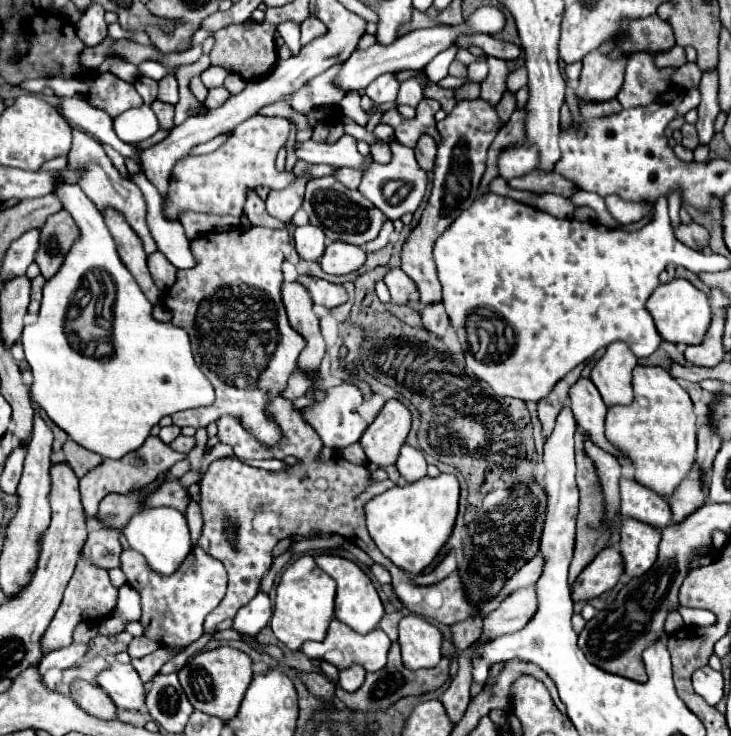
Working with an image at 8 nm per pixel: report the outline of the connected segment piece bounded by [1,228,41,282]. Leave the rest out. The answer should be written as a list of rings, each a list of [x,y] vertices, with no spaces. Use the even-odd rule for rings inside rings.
[[[29,230],[25,232],[21,238],[17,238],[5,258],[3,258],[3,266],[1,266],[1,282],[13,278],[13,276],[21,276],[25,274],[27,266],[35,260],[35,254],[37,254],[37,248],[39,248],[39,230]]]

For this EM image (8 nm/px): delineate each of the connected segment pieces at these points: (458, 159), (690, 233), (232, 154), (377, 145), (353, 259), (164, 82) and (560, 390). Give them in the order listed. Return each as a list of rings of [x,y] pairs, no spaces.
[[[483,98],[457,102],[453,112],[447,114],[445,120],[437,122],[439,142],[433,166],[433,190],[419,224],[411,230],[401,248],[401,270],[417,284],[423,304],[441,300],[441,284],[437,280],[435,260],[431,254],[433,242],[461,214],[461,210],[469,208],[469,204],[475,200],[475,194],[479,194],[479,182],[481,174],[485,172],[487,150],[495,140],[499,128],[501,120],[497,108]]]
[[[681,224],[679,228],[675,228],[675,236],[687,244],[689,248],[695,248],[695,250],[705,250],[709,246],[709,230],[699,226],[699,224]]]
[[[251,116],[233,130],[233,136],[215,152],[205,156],[181,158],[169,178],[169,190],[165,196],[165,216],[177,220],[183,212],[207,212],[217,216],[242,216],[248,189],[258,186],[285,188],[293,184],[295,174],[277,172],[275,156],[287,144],[291,134],[291,122],[287,118]]]
[[[375,140],[371,144],[371,156],[373,160],[381,162],[381,164],[387,164],[391,160],[391,152],[389,152],[389,142],[383,142],[383,140]]]
[[[331,242],[325,248],[323,258],[319,260],[321,268],[327,274],[349,274],[359,270],[365,264],[365,250],[361,246],[345,244],[345,242]]]
[[[168,73],[158,82],[157,99],[165,103],[177,104],[179,100],[178,82],[172,74]]]
[[[577,366],[573,372],[569,372],[569,376],[565,376],[565,380],[561,380],[561,384],[557,384],[557,388],[553,388],[553,392],[549,392],[549,396],[545,396],[545,400],[539,400],[537,410],[539,410],[539,420],[543,424],[545,438],[551,434],[559,410],[563,408],[563,404],[567,404],[567,398],[569,398],[567,392],[579,380],[581,370],[583,366]]]

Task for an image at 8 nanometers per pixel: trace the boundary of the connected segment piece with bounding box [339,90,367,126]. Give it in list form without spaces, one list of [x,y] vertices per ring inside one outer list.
[[[353,90],[345,92],[345,98],[341,100],[339,106],[341,106],[343,116],[355,120],[355,122],[361,124],[361,126],[367,124],[367,114],[365,114],[363,108],[361,108],[361,96],[359,96],[359,92],[353,92]]]

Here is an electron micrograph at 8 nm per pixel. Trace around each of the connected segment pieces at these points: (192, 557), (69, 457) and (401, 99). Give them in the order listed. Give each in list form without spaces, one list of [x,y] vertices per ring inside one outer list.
[[[195,546],[189,556],[185,556],[177,572],[169,576],[157,576],[157,572],[149,572],[145,558],[131,548],[121,552],[121,570],[127,576],[127,584],[141,596],[139,622],[145,630],[145,638],[163,646],[181,648],[199,640],[203,636],[205,616],[217,608],[227,590],[225,566],[199,546]]]
[[[67,440],[67,442],[65,442],[63,452],[65,452],[67,464],[75,470],[75,474],[77,474],[79,478],[85,476],[91,468],[95,468],[95,466],[101,464],[101,456],[97,456],[95,452],[85,450],[83,446],[79,446],[79,444],[73,442],[73,440]]]
[[[411,78],[411,80],[405,80],[405,82],[400,83],[395,104],[397,106],[409,104],[409,106],[415,108],[421,98],[423,98],[423,80],[421,78]]]

